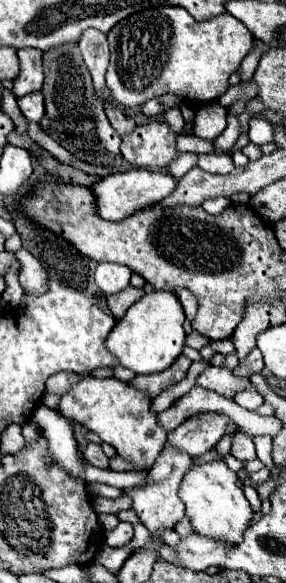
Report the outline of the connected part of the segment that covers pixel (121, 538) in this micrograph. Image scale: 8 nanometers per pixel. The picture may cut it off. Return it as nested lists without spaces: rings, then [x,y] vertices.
[[[120,522],[113,531],[105,533],[105,543],[109,547],[121,547],[131,541],[133,537],[133,525],[129,522]]]

